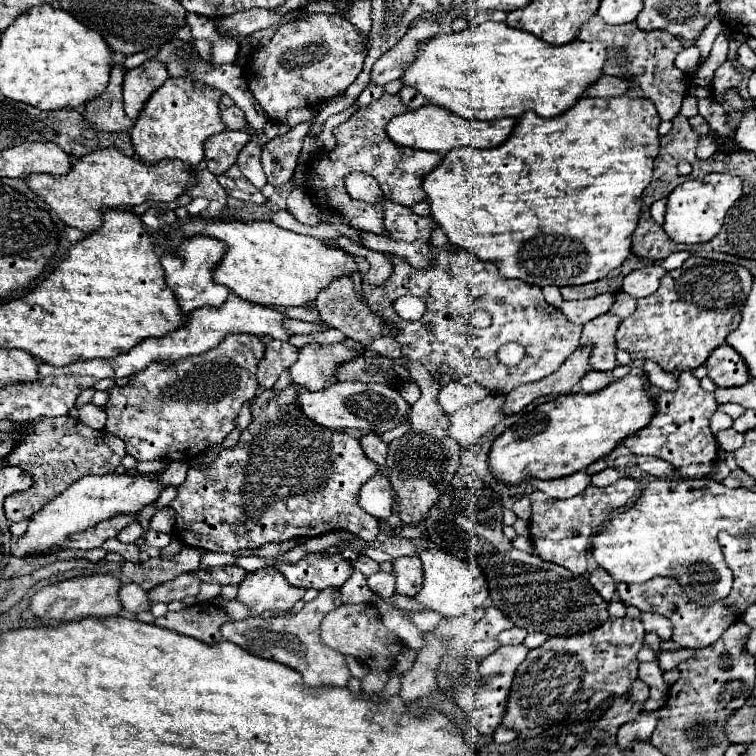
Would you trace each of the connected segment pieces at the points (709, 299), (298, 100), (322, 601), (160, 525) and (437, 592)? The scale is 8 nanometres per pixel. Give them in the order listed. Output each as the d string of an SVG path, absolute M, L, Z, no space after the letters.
M719 263L719 269L701 277L691 277L689 271L679 269L669 271L659 289L639 299L635 313L623 319L617 331L617 347L627 351L633 359L651 359L673 375L693 371L737 329L743 305L751 293L751 283L751 273L731 263L723 263L723 267Z
M311 13L305 19L283 25L267 45L253 49L243 77L269 119L281 123L287 111L321 103L345 91L361 73L365 55L363 39L353 23L337 13Z
M337 589L321 591L317 595L317 599L305 603L305 607L293 617L289 617L289 615L281 615L277 619L249 617L243 621L231 621L231 623L223 625L221 635L225 641L231 641L257 657L271 659L271 661L277 661L277 663L283 663L283 665L295 669L297 673L303 675L305 685L347 687L347 681L351 675L349 675L345 657L339 651L327 647L319 637L319 627L321 627L323 617L335 609L335 605L333 605L335 595L337 595Z
M165 507L163 512L157 512L153 516L153 522L150 522L150 528L166 533L172 534L175 530L175 512L171 507Z
M425 549L419 553L419 559L423 561L423 589L415 597L421 605L425 605L431 611L441 613L443 617L459 617L473 607L483 607L489 601L489 589L487 589L487 579L483 571L469 561L457 559L449 553L443 553L441 549Z

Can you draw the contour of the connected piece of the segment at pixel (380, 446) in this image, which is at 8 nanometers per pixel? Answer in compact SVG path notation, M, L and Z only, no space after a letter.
M365 435L361 439L361 447L363 447L367 459L371 459L375 465L383 467L385 457L387 457L387 443L379 441L379 435Z

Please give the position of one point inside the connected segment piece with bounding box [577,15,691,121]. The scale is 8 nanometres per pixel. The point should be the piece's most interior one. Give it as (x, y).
(646, 59)

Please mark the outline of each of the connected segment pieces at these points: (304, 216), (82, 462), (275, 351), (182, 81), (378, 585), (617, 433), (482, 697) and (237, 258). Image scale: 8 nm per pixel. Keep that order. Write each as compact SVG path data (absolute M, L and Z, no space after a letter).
M295 187L291 193L289 193L289 197L287 197L287 211L297 219L297 221L301 221L303 225L317 225L321 219L319 219L319 215L317 215L317 209L315 209L315 205L313 205L313 201L309 199L309 195L303 191L303 189L299 189L299 187Z
M69 415L41 417L33 421L33 427L35 431L23 435L23 441L17 445L15 453L11 453L11 457L7 457L5 461L5 465L15 465L35 477L35 485L27 493L13 493L5 499L5 513L7 519L13 523L29 519L77 479L85 475L107 475L115 471L125 457L123 441L113 435L107 435L105 431L99 433Z
M269 341L265 349L265 357L257 369L257 381L263 389L271 389L283 369L289 369L297 361L297 347L289 341Z
M169 77L147 101L139 119L131 129L135 153L145 163L159 163L163 159L179 159L193 167L203 161L203 143L211 135L227 127L219 115L219 99L223 91L193 81L193 77Z
M375 573L367 579L369 587L381 597L381 599L391 599L395 595L395 575L393 573Z
M631 371L627 377L607 385L607 389L601 389L599 393L559 395L531 413L525 413L491 445L489 469L493 477L505 485L519 485L527 477L559 479L609 455L625 437L637 433L651 421L655 403L643 385L643 375Z
M521 643L521 645L507 645L507 647L499 647L493 655L485 657L481 661L481 665L477 667L477 671L483 675L485 679L485 685L479 687L479 689L467 689L467 685L463 687L457 687L457 693L455 693L455 703L461 705L469 715L471 719L475 721L475 727L477 731L483 735L483 737L493 737L493 733L497 731L497 727L503 723L503 715L505 715L505 709L507 709L507 699L509 699L509 689L511 689L511 683L513 683L513 677L515 677L515 671L517 667L525 661L529 649Z
M191 219L191 223L181 227L181 233L175 235L179 241L185 237L191 237L195 233L207 233L213 235L221 241L227 243L229 253L225 253L223 261L215 267L215 281L219 285L225 285L235 293L237 297L257 303L263 307L305 307L307 303L315 301L321 291L325 291L335 279L349 277L355 271L359 271L353 255L343 251L341 247L331 247L321 239L307 237L307 235L297 235L293 231L281 229L275 223L267 221L255 221L255 223L245 223L245 221L217 221L217 219Z

